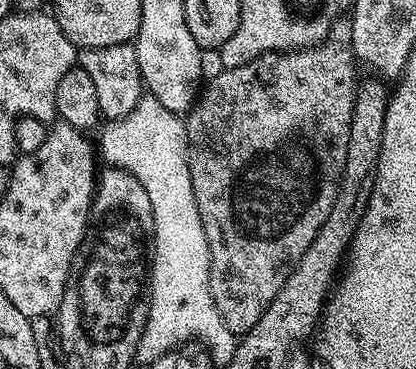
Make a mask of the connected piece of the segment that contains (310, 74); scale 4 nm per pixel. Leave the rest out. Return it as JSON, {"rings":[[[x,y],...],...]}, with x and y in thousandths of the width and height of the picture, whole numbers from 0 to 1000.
{"rings":[[[813,54],[791,98],[745,133],[697,133],[692,144],[635,144],[603,171],[584,171],[584,182],[538,187],[531,201],[507,211],[486,238],[466,287],[450,309],[445,328],[445,390],[459,463],[459,507],[469,518],[469,561],[478,561],[478,593],[488,604],[488,637],[502,672],[502,775],[507,810],[517,810],[517,832],[536,864],[536,875],[565,908],[584,908],[623,864],[632,864],[632,843],[651,832],[651,810],[671,799],[671,778],[690,767],[700,734],[719,713],[728,680],[748,669],[757,637],[767,637],[767,615],[776,615],[776,593],[796,583],[796,561],[810,537],[829,477],[834,442],[834,388],[844,377],[844,322],[849,320],[849,257],[858,247],[863,206],[849,190],[844,73],[839,57]]]}

